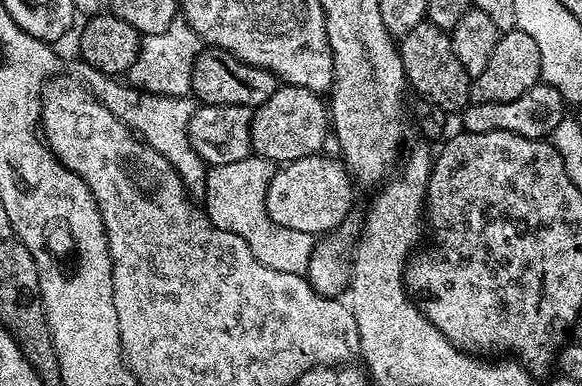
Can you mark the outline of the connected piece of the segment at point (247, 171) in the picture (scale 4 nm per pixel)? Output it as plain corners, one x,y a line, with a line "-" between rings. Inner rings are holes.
259,156
238,160
238,164
218,164
211,167
205,176
202,206
215,226
226,232
234,232
234,236
242,236
242,240
250,244
250,252
254,252
254,256
258,256
258,260
266,264
266,268
305,275
317,239
306,232
282,228
274,224
274,220
270,220
264,201
268,181
273,173
274,163

